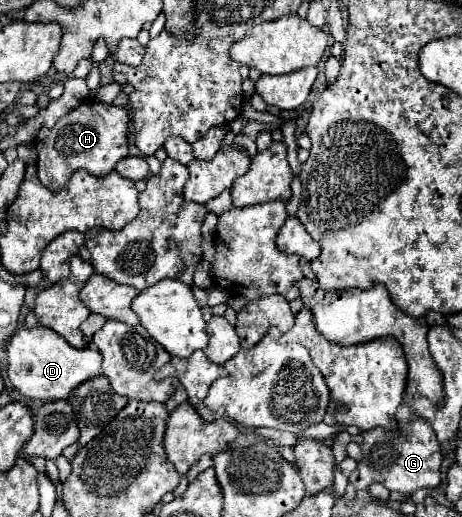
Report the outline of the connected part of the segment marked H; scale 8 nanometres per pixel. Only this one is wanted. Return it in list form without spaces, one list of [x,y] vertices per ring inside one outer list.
[[[85,100],[79,108],[65,114],[53,128],[41,128],[41,132],[33,138],[33,146],[37,150],[37,172],[39,180],[57,190],[63,186],[75,170],[87,170],[95,176],[107,176],[113,172],[115,164],[129,154],[127,148],[127,110],[103,102]]]

